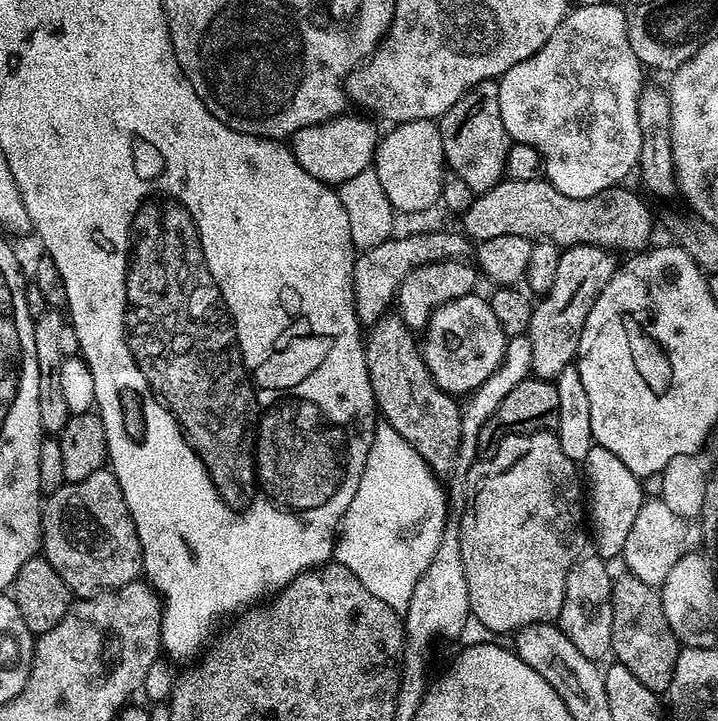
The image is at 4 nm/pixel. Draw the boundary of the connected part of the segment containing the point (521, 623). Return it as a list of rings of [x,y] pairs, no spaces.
[[[552,430],[509,434],[496,445],[489,456],[492,456],[489,460],[477,459],[465,478],[464,507],[458,512],[462,567],[465,571],[471,615],[478,622],[482,622],[482,626],[489,628],[493,634],[500,634],[500,632],[515,634],[531,624],[551,624],[560,619],[568,572],[575,566],[576,561],[581,559],[580,547],[586,544],[586,513],[585,505],[582,503],[582,480],[578,475],[578,468],[574,461],[566,458],[566,454],[562,454],[556,433]]]

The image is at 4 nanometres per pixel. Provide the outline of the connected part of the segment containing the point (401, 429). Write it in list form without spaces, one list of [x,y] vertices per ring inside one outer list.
[[[381,315],[380,319],[371,325],[369,332],[372,333],[367,333],[364,345],[364,357],[370,374],[370,386],[376,399],[379,415],[390,427],[398,430],[398,434],[402,434],[402,438],[406,438],[406,442],[418,452],[433,473],[451,473],[456,452],[459,450],[461,405],[458,401],[456,402],[455,395],[443,392],[433,382],[432,375],[428,373],[428,368],[424,365],[421,349],[415,348],[408,341],[409,329],[400,323],[399,315],[391,315]]]

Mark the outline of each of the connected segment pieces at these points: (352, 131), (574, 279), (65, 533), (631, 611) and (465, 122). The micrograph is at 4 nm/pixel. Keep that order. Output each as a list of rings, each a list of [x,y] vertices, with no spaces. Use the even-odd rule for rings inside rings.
[[[341,114],[333,120],[306,126],[290,138],[290,147],[298,166],[314,178],[329,186],[345,184],[350,178],[369,171],[373,167],[376,154],[378,133],[371,119],[362,120],[358,116]]]
[[[575,244],[573,248],[561,251],[558,258],[558,271],[554,273],[554,283],[550,285],[547,292],[543,293],[542,298],[535,301],[530,326],[526,333],[533,351],[531,375],[535,379],[555,381],[556,377],[562,374],[562,370],[575,361],[586,314],[590,314],[590,306],[594,306],[598,294],[606,290],[606,282],[610,282],[610,278],[616,273],[618,260],[612,256],[615,255],[609,249],[589,244]]]
[[[103,467],[82,482],[65,484],[43,501],[38,516],[42,556],[66,582],[69,593],[87,598],[133,583],[141,575],[140,543],[114,474]]]
[[[617,575],[612,581],[611,655],[615,663],[630,670],[647,690],[655,694],[667,693],[682,645],[666,622],[659,591],[634,575],[623,575]]]
[[[496,80],[478,82],[450,110],[439,117],[445,165],[458,178],[463,178],[466,186],[474,194],[488,192],[494,185],[505,179],[504,166],[510,139],[503,128],[499,109],[499,86]]]

